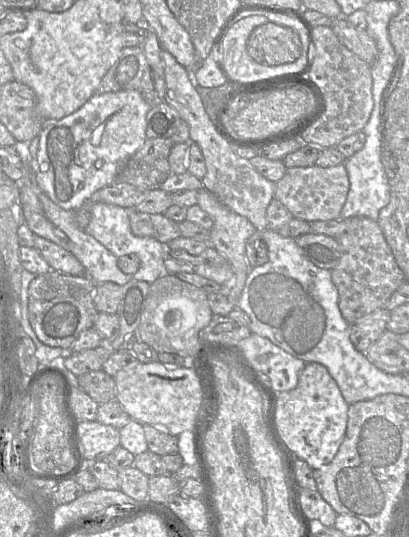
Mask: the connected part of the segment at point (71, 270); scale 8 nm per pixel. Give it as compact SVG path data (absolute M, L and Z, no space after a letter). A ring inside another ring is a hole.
M34 234L34 246L52 270L73 276L85 275L85 268L68 250Z

